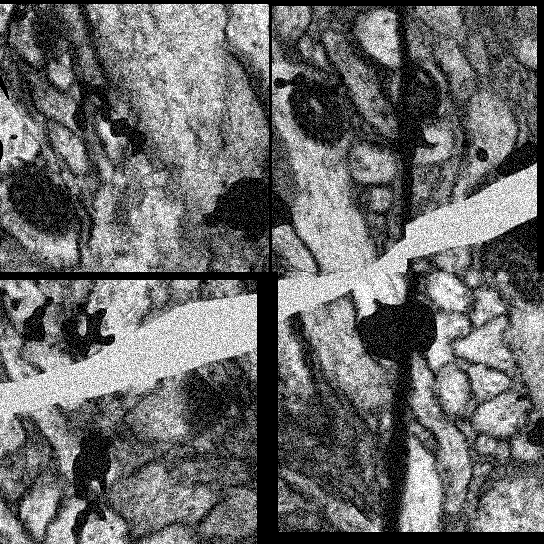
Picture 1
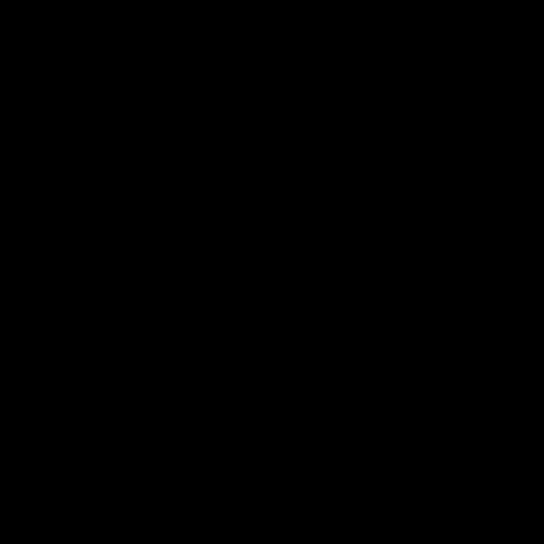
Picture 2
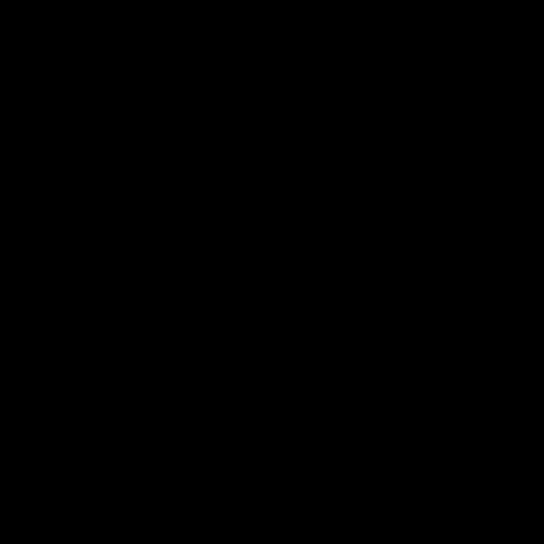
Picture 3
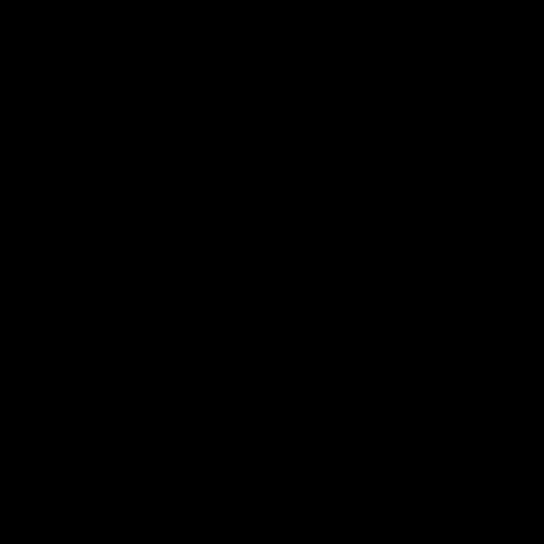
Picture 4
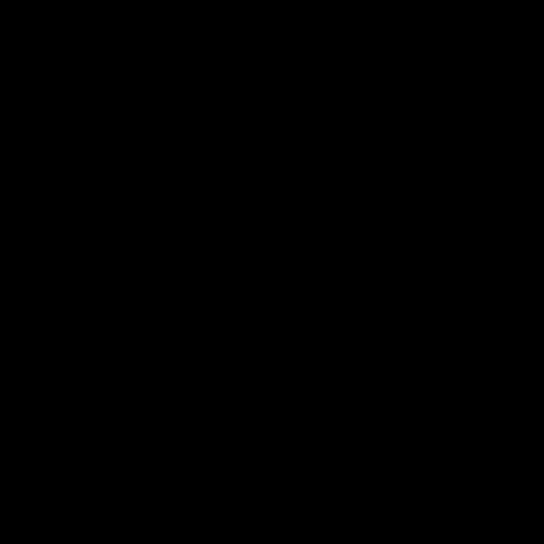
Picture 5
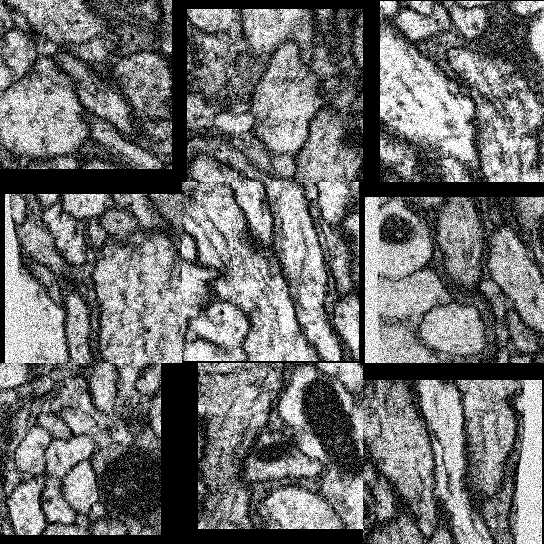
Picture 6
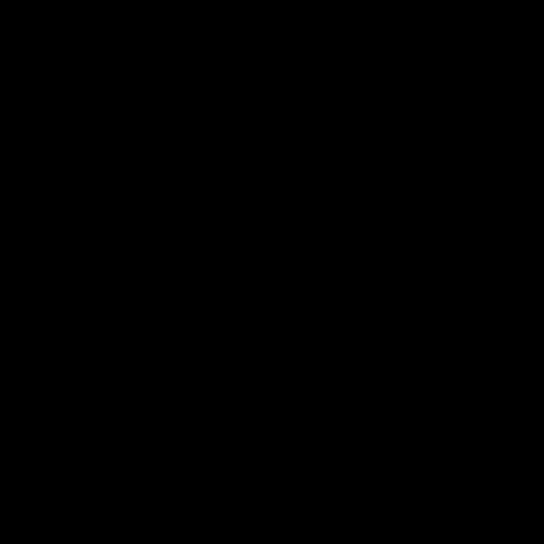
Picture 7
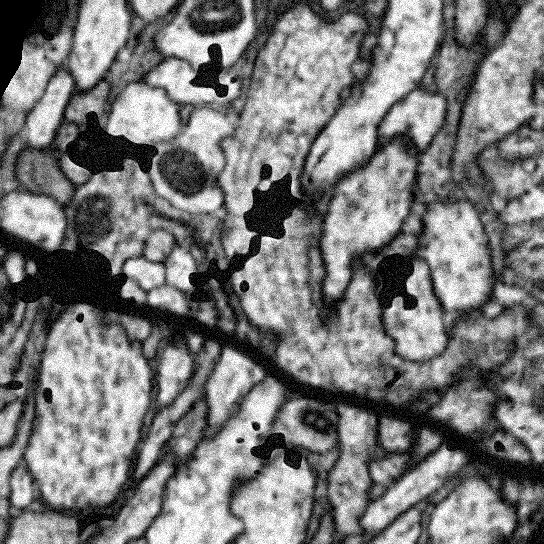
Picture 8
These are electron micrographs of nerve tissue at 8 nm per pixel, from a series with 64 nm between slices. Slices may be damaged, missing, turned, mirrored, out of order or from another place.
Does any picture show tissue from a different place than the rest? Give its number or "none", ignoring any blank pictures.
none

